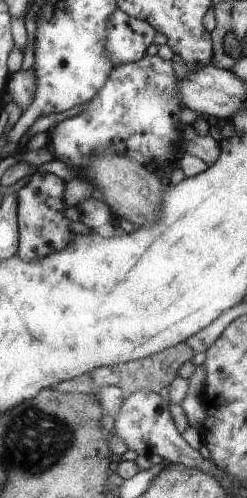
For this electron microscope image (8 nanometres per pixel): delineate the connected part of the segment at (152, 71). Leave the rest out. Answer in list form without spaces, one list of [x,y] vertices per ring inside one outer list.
[[[145,55],[140,61],[113,67],[107,82],[100,88],[96,96],[81,108],[78,115],[53,126],[49,143],[53,145],[56,160],[66,165],[71,164],[75,169],[81,170],[90,164],[94,153],[102,147],[109,149],[109,152],[114,150],[142,165],[149,164],[153,160],[167,162],[175,158],[177,144],[181,142],[181,128],[179,128],[181,112],[185,108],[182,90],[179,90],[179,82],[175,78],[175,71],[181,70],[173,70],[173,61],[165,60],[159,55]]]

